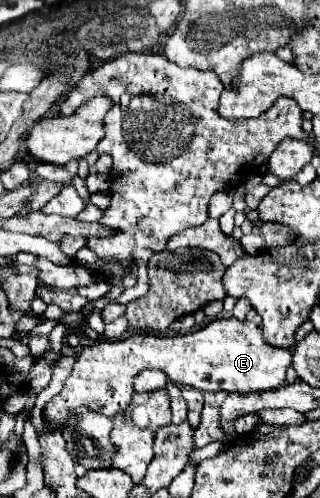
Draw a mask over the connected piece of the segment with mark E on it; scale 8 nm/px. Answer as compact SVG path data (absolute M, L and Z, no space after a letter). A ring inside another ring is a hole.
M223 317L215 319L203 329L189 333L189 335L175 335L175 337L157 337L157 335L131 335L123 341L101 341L91 347L83 347L83 353L75 361L75 369L71 371L65 389L55 395L47 403L47 419L51 427L61 429L65 419L69 419L71 409L89 407L93 411L101 411L109 417L115 417L117 413L125 411L125 407L131 403L133 395L133 379L145 371L145 369L159 369L163 371L171 381L183 387L195 387L201 391L227 391L227 393L245 393L245 391L267 391L281 387L285 383L285 371L291 367L291 349L281 349L269 345L263 335L261 327L253 321L239 321L235 317Z

